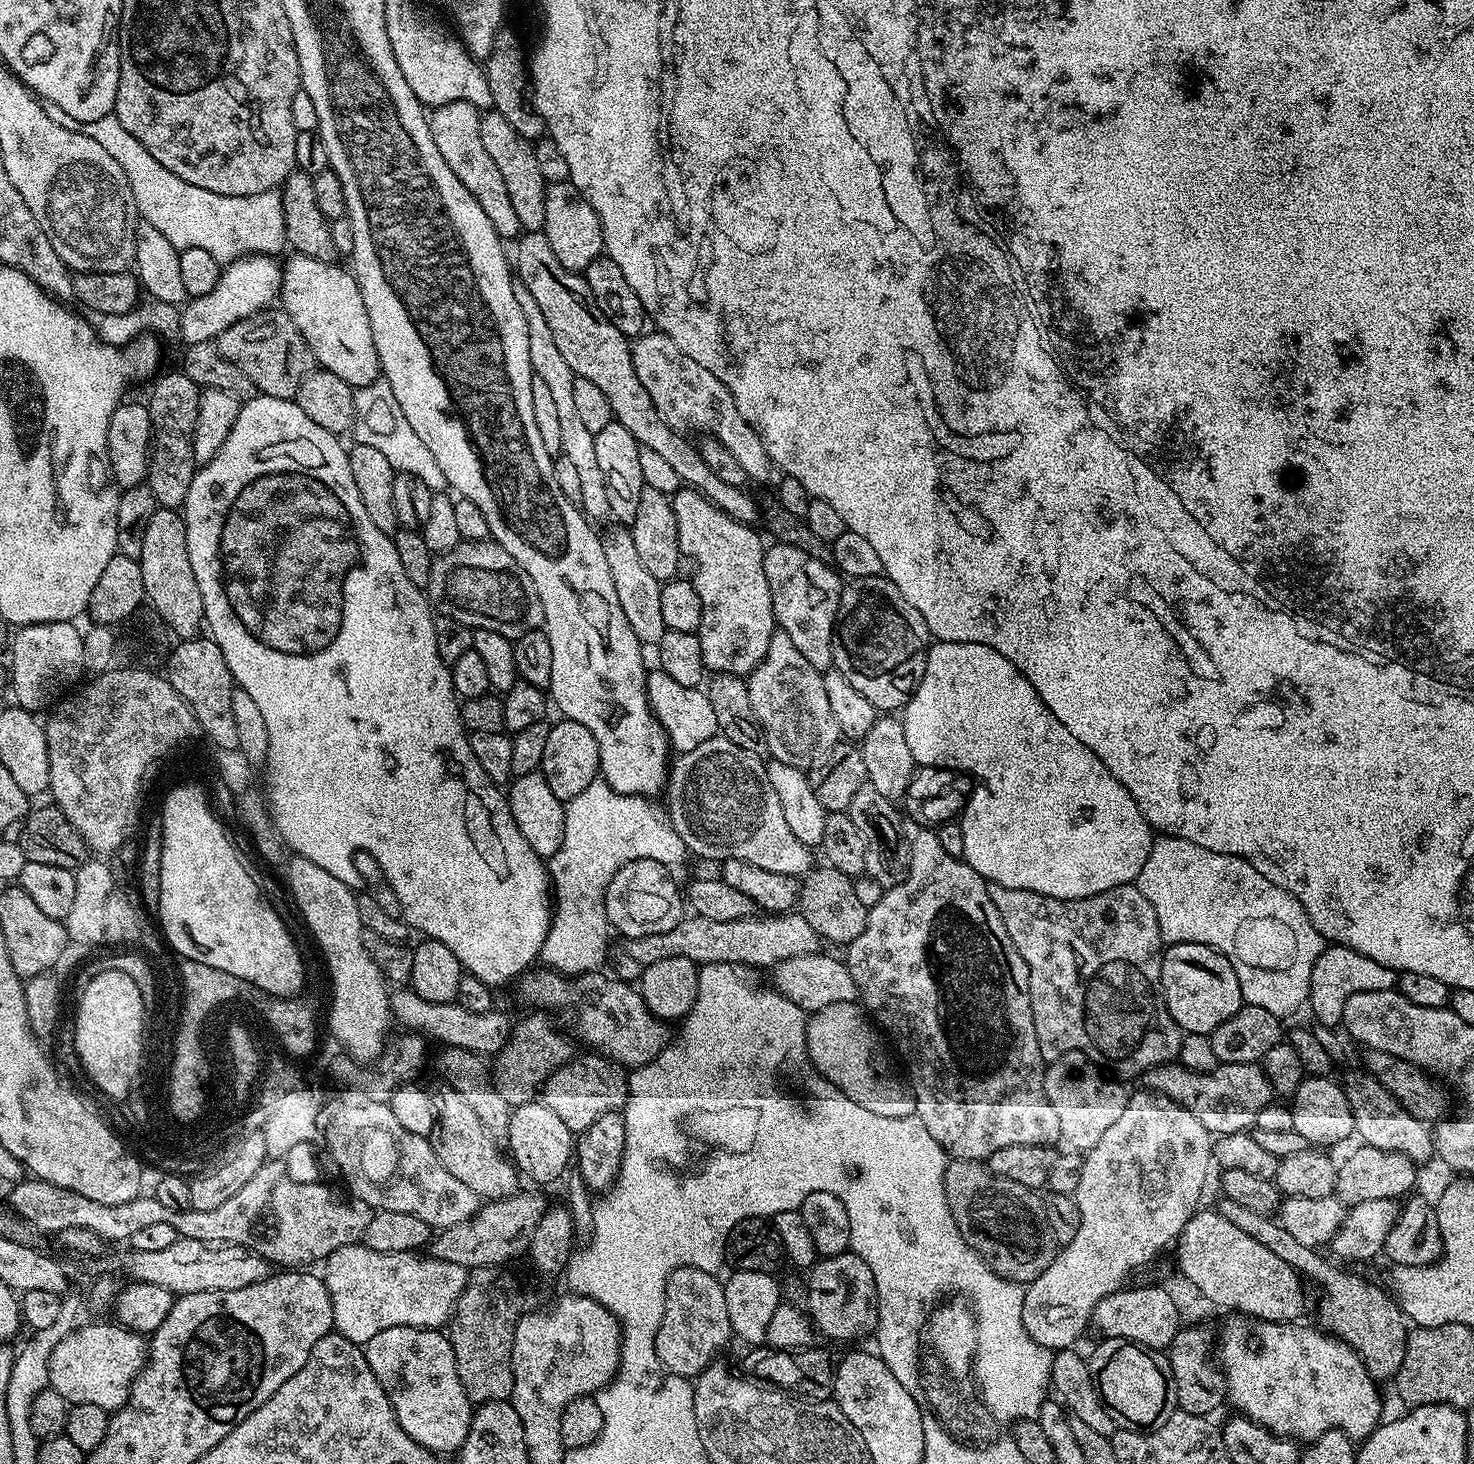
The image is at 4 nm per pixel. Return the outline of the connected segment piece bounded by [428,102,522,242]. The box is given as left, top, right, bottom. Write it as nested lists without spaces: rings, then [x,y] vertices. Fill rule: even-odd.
[[[446,102],[442,106],[431,109],[428,116],[430,134],[434,138],[434,146],[438,146],[438,154],[446,158],[446,166],[454,170],[454,175],[470,194],[474,194],[474,202],[482,206],[486,218],[490,218],[490,226],[505,242],[512,242],[521,235],[518,214],[510,203],[510,194],[506,190],[506,181],[498,171],[494,158],[490,158],[486,146],[482,146],[482,130],[480,129],[481,109],[470,102]]]

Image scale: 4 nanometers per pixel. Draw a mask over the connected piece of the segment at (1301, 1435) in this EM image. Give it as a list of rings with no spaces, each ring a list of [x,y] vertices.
[[[1243,1314],[1229,1317],[1220,1332],[1218,1363],[1228,1387],[1227,1403],[1232,1403],[1239,1415],[1268,1428],[1275,1436],[1287,1436],[1297,1442],[1311,1442],[1326,1434],[1326,1430],[1335,1428],[1344,1431],[1353,1442],[1363,1442],[1381,1423],[1377,1381],[1373,1380],[1362,1358],[1345,1340],[1337,1340],[1316,1326],[1307,1328],[1304,1322],[1253,1323]]]

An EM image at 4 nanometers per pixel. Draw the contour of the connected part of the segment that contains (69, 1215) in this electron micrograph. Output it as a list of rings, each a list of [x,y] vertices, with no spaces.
[[[269,1158],[234,1198],[229,1198],[215,1210],[167,1208],[152,1194],[141,1194],[122,1204],[103,1204],[92,1198],[82,1198],[82,1194],[74,1194],[74,1190],[35,1178],[13,1183],[8,1200],[12,1203],[11,1211],[29,1229],[37,1228],[40,1232],[59,1234],[62,1230],[77,1228],[92,1230],[106,1242],[128,1242],[139,1229],[150,1226],[150,1222],[170,1222],[177,1237],[207,1244],[237,1244],[256,1252],[269,1265],[292,1270],[297,1266],[312,1266],[315,1260],[323,1262],[334,1250],[357,1243],[370,1223],[374,1210],[366,1202],[347,1195],[339,1196],[322,1183],[294,1182],[283,1159]]]

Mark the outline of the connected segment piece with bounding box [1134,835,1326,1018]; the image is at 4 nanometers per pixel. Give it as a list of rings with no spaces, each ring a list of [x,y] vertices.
[[[1161,835],[1159,838],[1153,839],[1152,848],[1146,858],[1146,866],[1142,866],[1142,874],[1138,874],[1138,878],[1134,881],[1134,887],[1142,890],[1142,894],[1146,894],[1146,902],[1150,906],[1154,906],[1154,914],[1158,914],[1160,939],[1165,945],[1194,942],[1202,946],[1210,946],[1228,959],[1230,966],[1234,966],[1234,974],[1238,974],[1238,986],[1242,986],[1242,998],[1245,1004],[1262,1006],[1262,1010],[1270,1010],[1270,1014],[1281,1018],[1292,1016],[1300,1007],[1302,1009],[1305,1007],[1310,990],[1310,974],[1314,970],[1314,962],[1318,962],[1318,958],[1324,953],[1326,941],[1318,930],[1314,930],[1314,922],[1310,922],[1310,918],[1304,907],[1298,902],[1298,898],[1291,896],[1286,890],[1274,886],[1274,882],[1270,882],[1270,878],[1258,874],[1258,870],[1254,870],[1254,866],[1250,862],[1246,862],[1241,856],[1227,856],[1218,854],[1214,850],[1206,850],[1194,842],[1186,842],[1186,838]]]

